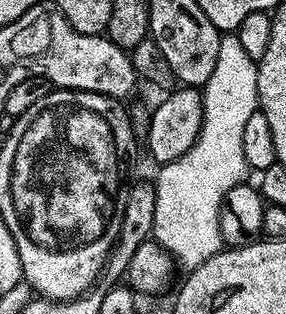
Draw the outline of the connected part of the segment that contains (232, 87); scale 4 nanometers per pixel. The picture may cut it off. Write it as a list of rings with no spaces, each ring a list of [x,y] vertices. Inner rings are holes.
[[[223,34],[219,38],[217,66],[202,85],[203,126],[199,140],[175,160],[162,165],[153,183],[157,194],[154,239],[173,253],[178,261],[191,260],[203,264],[224,247],[219,230],[219,207],[223,196],[233,186],[244,183],[249,169],[245,150],[241,150],[242,131],[249,114],[257,111],[257,70],[259,65],[249,58],[238,35]]]

